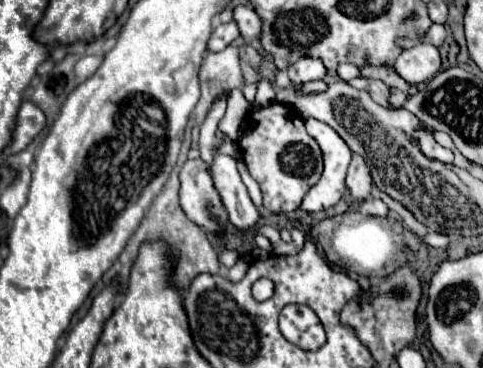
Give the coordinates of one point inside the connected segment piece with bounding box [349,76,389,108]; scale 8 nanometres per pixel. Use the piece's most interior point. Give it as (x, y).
(379, 92)

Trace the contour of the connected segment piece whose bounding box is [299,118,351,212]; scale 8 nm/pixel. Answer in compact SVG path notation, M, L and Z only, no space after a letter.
M307 118L305 126L307 126L307 132L317 140L323 152L325 172L321 180L307 192L299 208L305 212L317 212L317 210L335 206L341 200L343 192L347 190L345 174L351 162L351 150L331 126L315 118Z

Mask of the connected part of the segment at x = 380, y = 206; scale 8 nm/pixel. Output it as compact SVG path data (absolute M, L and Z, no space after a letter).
M367 198L367 200L359 202L359 212L361 212L361 214L379 216L379 218L389 216L389 208L387 208L381 200L375 200L375 198Z

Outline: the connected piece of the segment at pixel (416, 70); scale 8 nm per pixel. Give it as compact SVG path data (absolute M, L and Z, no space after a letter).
M419 42L417 46L403 50L403 54L395 62L395 72L413 86L431 80L439 72L439 68L441 68L439 50L425 42Z

